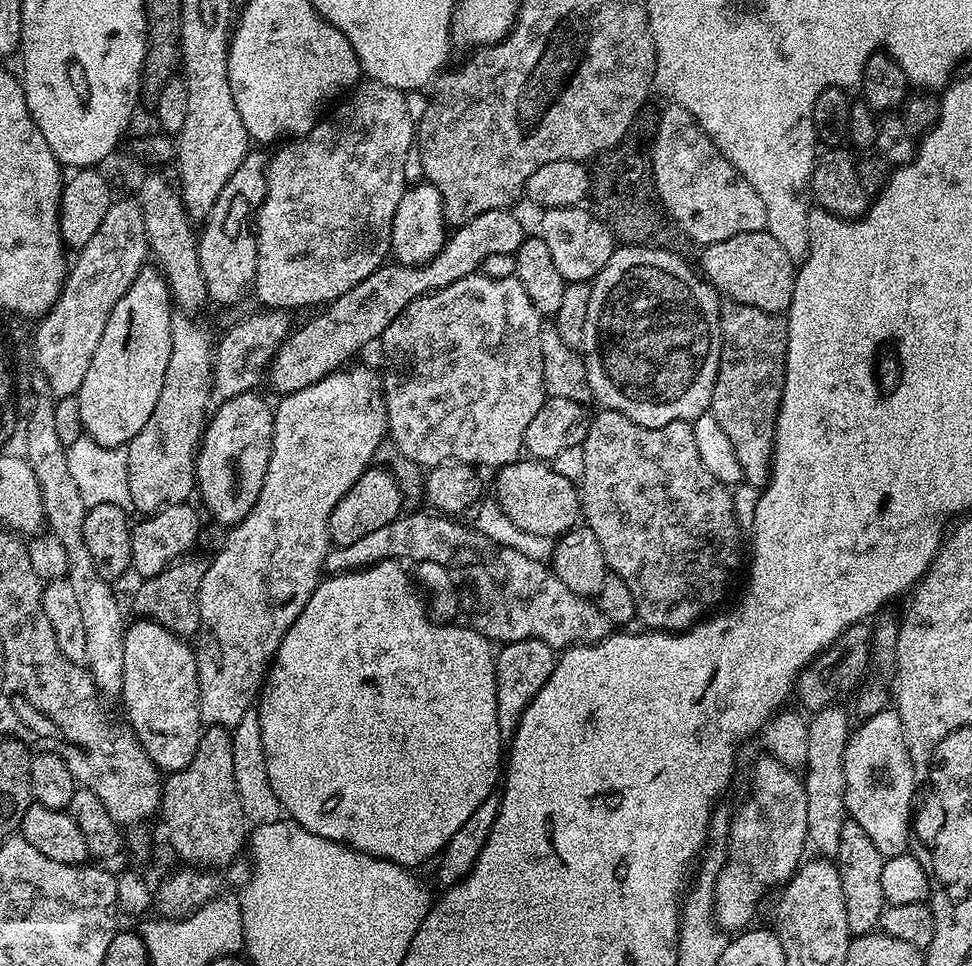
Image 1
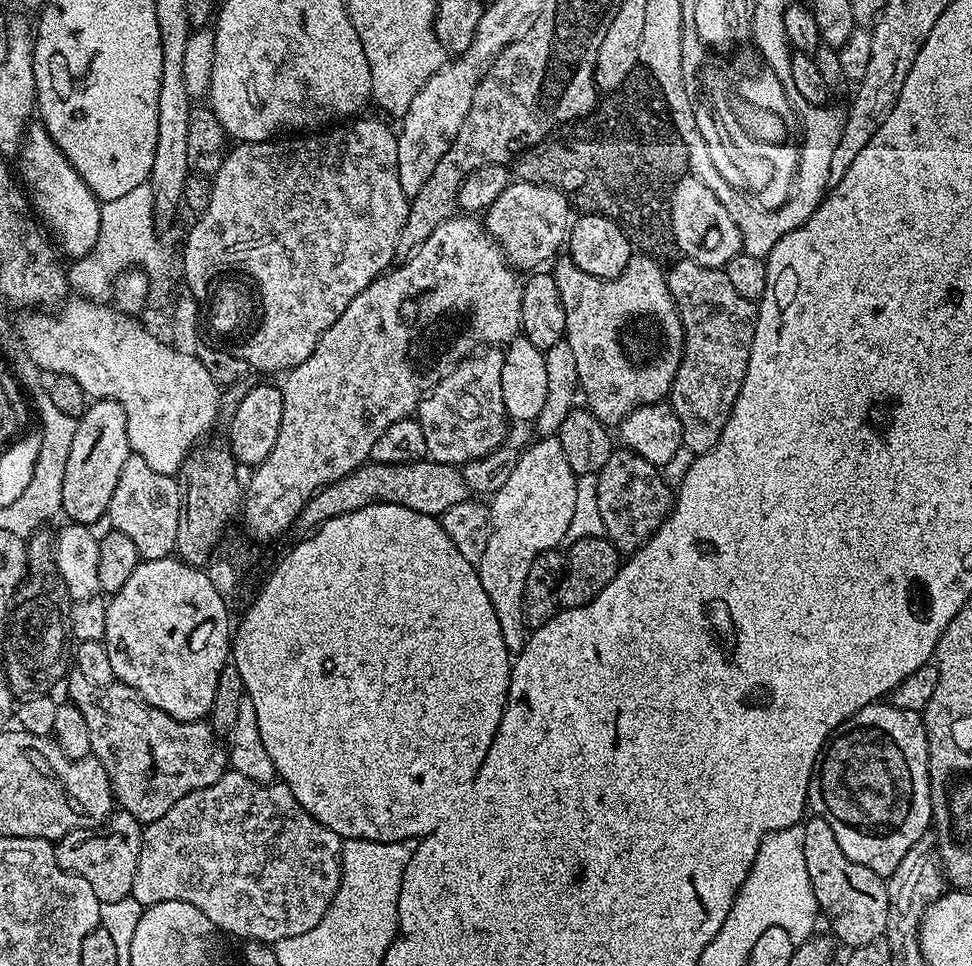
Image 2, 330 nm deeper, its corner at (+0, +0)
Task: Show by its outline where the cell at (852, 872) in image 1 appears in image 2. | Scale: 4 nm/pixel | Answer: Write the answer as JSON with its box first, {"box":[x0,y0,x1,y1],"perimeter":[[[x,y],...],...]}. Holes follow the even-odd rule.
{"box":[802,814,890,950],"perimeter":[[[812,814],[802,824],[802,850],[806,854],[806,870],[810,874],[810,886],[814,886],[816,907],[828,919],[831,935],[851,950],[881,939],[886,930],[886,914],[890,910],[890,898],[885,877],[850,862],[830,830],[830,822]]]}

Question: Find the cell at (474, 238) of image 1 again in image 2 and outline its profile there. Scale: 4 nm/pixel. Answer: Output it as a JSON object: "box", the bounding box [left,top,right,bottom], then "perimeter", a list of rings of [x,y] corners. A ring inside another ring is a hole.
{"box":[483,183,570,270],"perimeter":[[[509,183],[498,198],[483,213],[484,229],[496,239],[496,245],[504,251],[504,259],[517,270],[536,270],[548,259],[551,261],[557,255],[556,251],[563,249],[570,227],[570,205],[567,196],[557,188],[548,188],[545,184]]]}

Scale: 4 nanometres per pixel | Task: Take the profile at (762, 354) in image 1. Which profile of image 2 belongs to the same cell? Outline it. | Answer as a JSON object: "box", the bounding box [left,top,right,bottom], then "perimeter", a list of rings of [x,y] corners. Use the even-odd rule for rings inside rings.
{"box":[666,258,757,456],"perimeter":[[[681,258],[666,272],[670,294],[684,327],[684,356],[672,383],[670,403],[682,422],[682,442],[695,456],[706,454],[722,438],[738,390],[748,373],[757,305],[742,298],[723,268],[707,268]]]}

